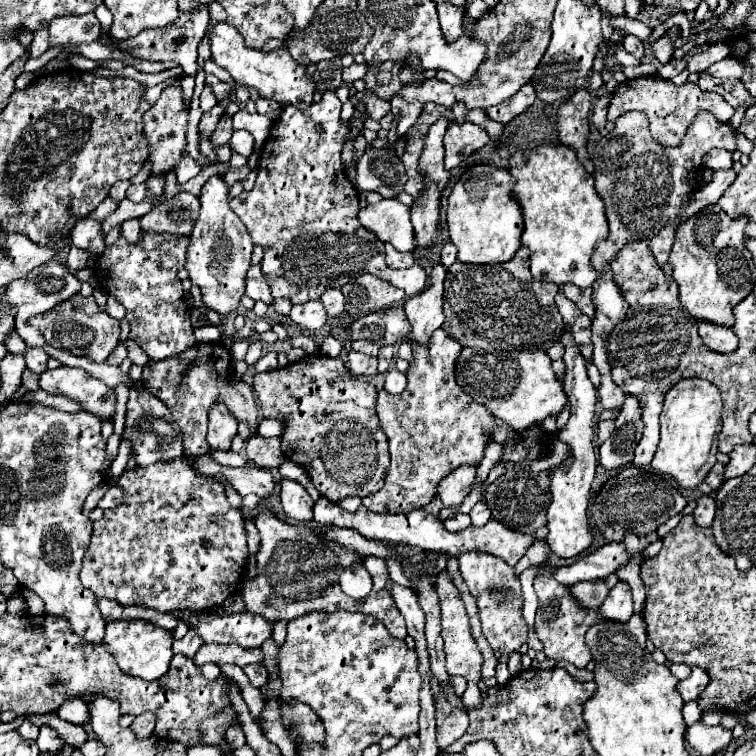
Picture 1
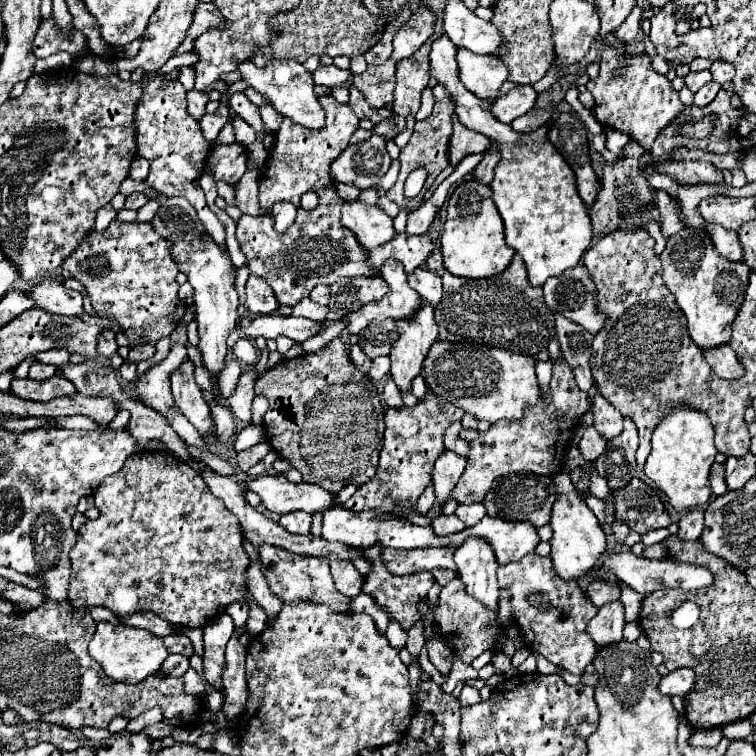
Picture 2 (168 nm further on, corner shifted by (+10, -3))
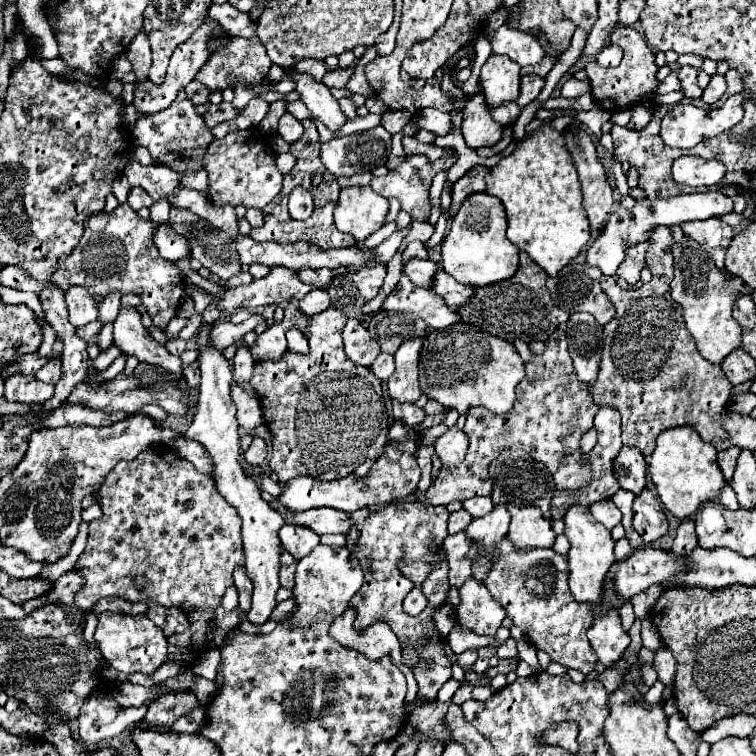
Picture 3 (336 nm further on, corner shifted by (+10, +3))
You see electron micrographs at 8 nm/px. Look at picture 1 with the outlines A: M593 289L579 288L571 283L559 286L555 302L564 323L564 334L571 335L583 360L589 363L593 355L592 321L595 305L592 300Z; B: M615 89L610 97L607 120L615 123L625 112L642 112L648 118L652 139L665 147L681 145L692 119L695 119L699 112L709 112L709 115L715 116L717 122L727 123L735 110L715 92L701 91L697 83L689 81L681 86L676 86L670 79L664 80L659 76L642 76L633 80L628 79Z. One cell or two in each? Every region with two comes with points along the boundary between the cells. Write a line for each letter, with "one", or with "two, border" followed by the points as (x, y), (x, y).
A: two, border (559, 291), (575, 305), (591, 321)
B: one

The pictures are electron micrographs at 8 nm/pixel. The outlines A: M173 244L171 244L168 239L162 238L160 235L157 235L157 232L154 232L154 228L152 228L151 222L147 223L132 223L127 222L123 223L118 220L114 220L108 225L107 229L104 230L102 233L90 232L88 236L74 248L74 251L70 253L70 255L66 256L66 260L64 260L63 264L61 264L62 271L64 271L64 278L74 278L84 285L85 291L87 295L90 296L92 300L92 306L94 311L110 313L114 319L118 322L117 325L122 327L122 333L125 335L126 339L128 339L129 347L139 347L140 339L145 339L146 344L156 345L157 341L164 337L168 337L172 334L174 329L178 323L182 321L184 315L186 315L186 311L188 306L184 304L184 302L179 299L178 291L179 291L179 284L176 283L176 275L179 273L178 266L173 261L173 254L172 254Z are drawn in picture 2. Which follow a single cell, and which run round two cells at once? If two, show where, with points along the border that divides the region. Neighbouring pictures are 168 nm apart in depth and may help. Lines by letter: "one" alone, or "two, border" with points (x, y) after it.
A: one

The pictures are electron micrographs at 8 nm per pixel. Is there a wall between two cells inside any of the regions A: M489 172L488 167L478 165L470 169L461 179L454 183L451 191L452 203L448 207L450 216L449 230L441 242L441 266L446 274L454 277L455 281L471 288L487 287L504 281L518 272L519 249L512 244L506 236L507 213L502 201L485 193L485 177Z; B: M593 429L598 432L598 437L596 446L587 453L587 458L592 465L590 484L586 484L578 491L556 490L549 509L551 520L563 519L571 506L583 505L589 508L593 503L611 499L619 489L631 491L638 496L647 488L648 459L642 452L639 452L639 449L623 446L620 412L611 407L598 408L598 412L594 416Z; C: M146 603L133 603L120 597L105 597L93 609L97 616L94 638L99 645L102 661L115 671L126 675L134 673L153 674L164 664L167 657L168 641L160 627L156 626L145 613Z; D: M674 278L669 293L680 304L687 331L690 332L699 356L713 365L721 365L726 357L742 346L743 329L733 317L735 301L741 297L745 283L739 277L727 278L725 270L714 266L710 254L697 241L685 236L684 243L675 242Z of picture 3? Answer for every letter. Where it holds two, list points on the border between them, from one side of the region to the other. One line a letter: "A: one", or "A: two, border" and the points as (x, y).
A: two, border (484, 192), (476, 191), (468, 196), (451, 218)
B: two, border (623, 446), (612, 462), (614, 476), (621, 488)
C: two, border (144, 614), (132, 615), (120, 611), (105, 610), (96, 615)
D: one

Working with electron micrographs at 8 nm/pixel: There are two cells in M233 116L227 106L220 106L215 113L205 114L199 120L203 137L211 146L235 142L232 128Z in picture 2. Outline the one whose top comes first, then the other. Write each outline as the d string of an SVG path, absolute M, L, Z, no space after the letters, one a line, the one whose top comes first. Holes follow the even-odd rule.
M221 105L215 113L205 114L201 117L200 128L208 143L212 144L216 140L218 133L228 123L231 115L231 110L227 106Z
M230 116L230 119L226 125L224 125L223 129L221 129L220 133L218 133L217 138L211 146L219 146L223 144L231 144L232 142L235 142L235 135L232 128L232 121L233 116Z

